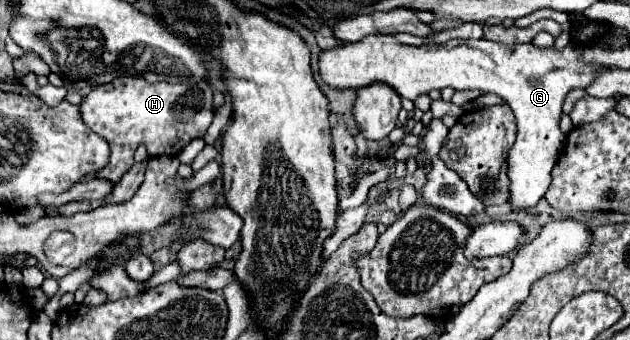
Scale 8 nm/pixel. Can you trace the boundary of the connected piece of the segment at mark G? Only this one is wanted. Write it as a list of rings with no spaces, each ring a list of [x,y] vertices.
[[[377,34],[377,36],[367,36],[367,38],[363,38],[363,40],[359,40],[359,42],[353,42],[353,44],[341,44],[341,46],[337,46],[337,48],[323,50],[323,52],[319,54],[319,76],[321,76],[323,82],[329,84],[329,88],[333,88],[333,90],[365,88],[365,86],[371,86],[371,84],[375,84],[375,82],[382,82],[383,84],[387,84],[387,86],[391,86],[401,98],[409,98],[409,100],[417,98],[419,94],[427,94],[427,92],[433,90],[433,88],[441,90],[441,88],[447,88],[447,86],[451,86],[453,90],[479,88],[479,90],[483,90],[483,92],[493,92],[493,94],[501,96],[501,98],[511,106],[511,110],[513,110],[513,114],[515,114],[515,120],[517,120],[517,128],[519,128],[517,140],[515,140],[515,144],[513,144],[513,148],[509,150],[509,156],[507,156],[507,168],[509,168],[509,200],[507,200],[507,202],[511,204],[513,210],[525,210],[525,208],[531,208],[533,204],[537,204],[537,202],[543,198],[543,194],[547,192],[547,188],[549,188],[549,184],[551,184],[551,168],[555,166],[559,154],[563,152],[565,134],[559,130],[559,118],[561,118],[561,104],[563,104],[563,98],[567,96],[569,90],[573,90],[573,88],[585,88],[587,84],[591,84],[591,80],[593,80],[593,70],[601,68],[601,66],[597,66],[597,64],[583,64],[583,62],[579,60],[579,58],[581,58],[581,52],[583,52],[583,46],[579,46],[579,44],[575,44],[575,42],[567,44],[563,50],[555,50],[555,48],[537,48],[537,46],[533,46],[531,42],[529,42],[529,44],[513,44],[513,46],[507,46],[507,44],[499,44],[499,42],[489,42],[489,40],[485,40],[485,38],[481,38],[481,40],[449,40],[449,42],[445,42],[445,44],[405,46],[405,44],[399,44],[393,36],[379,36],[379,34]]]

